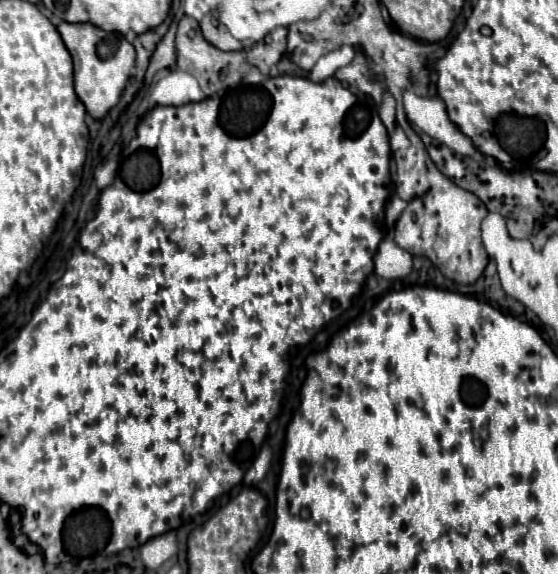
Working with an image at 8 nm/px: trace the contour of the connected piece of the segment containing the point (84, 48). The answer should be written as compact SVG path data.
M62 22L58 26L58 32L74 60L76 94L82 100L82 104L86 106L88 114L92 118L100 120L120 100L120 94L122 94L122 90L130 78L130 70L134 66L134 58L136 58L134 46L126 40L124 34L120 34L120 32L108 34L90 22L80 22L80 24Z

